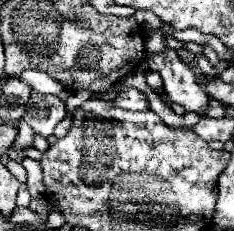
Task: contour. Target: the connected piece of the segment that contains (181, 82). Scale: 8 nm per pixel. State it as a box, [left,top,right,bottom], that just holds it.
[146,50,210,114]

